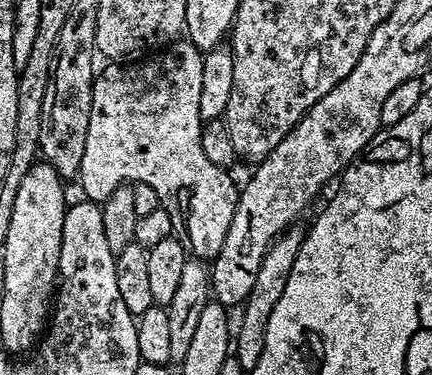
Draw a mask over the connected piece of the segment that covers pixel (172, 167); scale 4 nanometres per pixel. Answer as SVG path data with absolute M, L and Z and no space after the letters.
M176 41L166 49L160 50L158 53L152 54L150 57L140 58L138 61L111 61L106 64L107 68L102 68L101 73L96 74L95 76L95 84L93 85L93 101L91 102L91 112L89 113L89 133L85 133L85 153L81 153L81 165L79 166L79 174L77 176L77 184L79 183L79 187L84 191L86 198L90 200L90 202L97 203L102 205L105 200L108 199L110 195L112 195L118 187L122 187L124 185L134 185L136 183L144 183L145 185L152 186L153 189L157 191L157 197L159 198L160 208L163 208L167 213L169 213L169 217L172 219L172 232L182 241L184 247L187 248L188 252L194 258L200 261L214 261L216 257L221 253L221 245L225 245L225 237L229 233L229 225L233 225L233 213L237 209L237 201L239 200L239 192L240 188L235 187L235 183L231 180L232 172L230 170L224 169L222 167L218 167L217 165L213 165L213 161L209 161L209 157L205 157L205 152L201 150L201 129L203 128L203 124L205 120L201 117L201 113L199 110L201 109L201 65L203 64L204 52L198 51L197 48L190 43L190 41Z

